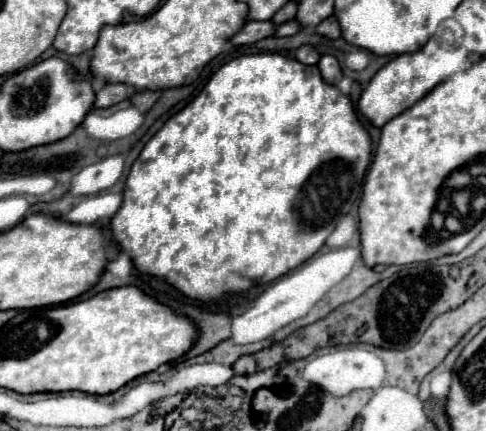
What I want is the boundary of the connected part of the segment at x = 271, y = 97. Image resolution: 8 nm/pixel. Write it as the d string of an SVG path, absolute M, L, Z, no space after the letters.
M281 54L239 56L239 58L233 58L231 62L223 64L223 66L213 74L213 78L205 84L205 88L199 92L199 96L197 96L193 102L189 102L181 112L177 112L173 118L169 118L169 120L165 122L165 126L145 144L143 152L139 154L139 158L135 160L135 164L131 166L131 172L129 172L129 176L127 176L125 190L123 190L123 204L121 204L121 208L117 210L117 214L111 218L111 234L113 234L113 240L115 240L115 244L119 246L119 250L125 252L125 254L133 260L133 266L135 266L139 272L165 280L167 284L171 284L175 290L179 290L179 292L181 292L183 296L187 296L187 298L193 298L193 300L199 300L199 302L205 302L205 304L219 304L219 302L225 300L227 296L241 294L241 292L247 292L247 290L253 288L253 286L273 282L273 280L277 280L279 276L285 276L287 272L299 268L305 260L309 260L309 258L325 244L325 240L329 238L329 234L335 230L337 222L353 208L357 196L361 194L361 184L363 184L363 178L365 178L365 172L367 172L369 162L371 162L371 136L367 134L367 130L365 130L365 128L361 126L361 122L357 120L357 114L355 114L355 110L353 110L353 104L351 104L349 96L343 96L343 94L337 90L337 86L327 84L327 82L321 78L317 66L305 66L305 64L297 62L297 60L285 58L285 56L281 56Z

